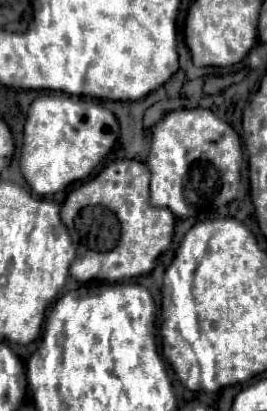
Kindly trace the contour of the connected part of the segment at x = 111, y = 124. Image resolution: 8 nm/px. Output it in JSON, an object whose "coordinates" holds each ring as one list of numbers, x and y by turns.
{"coordinates":[[63,92,42,94,31,102,27,112,19,160,21,174,35,194,55,194,77,180,85,180,113,148,117,136,117,118,100,101]]}

